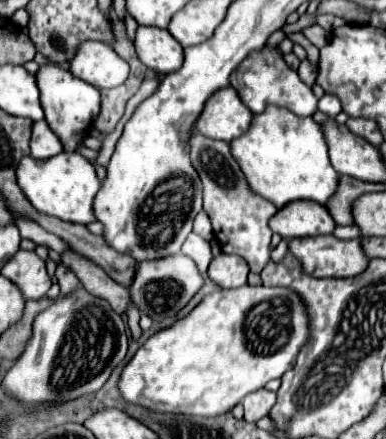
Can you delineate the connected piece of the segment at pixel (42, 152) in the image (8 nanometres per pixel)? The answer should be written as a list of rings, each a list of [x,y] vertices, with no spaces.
[[[37,121],[33,123],[31,129],[31,157],[33,159],[49,159],[53,155],[59,155],[63,151],[61,141],[57,139],[57,135],[49,129],[47,121]]]

